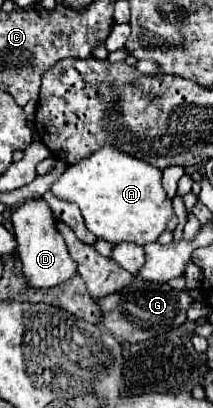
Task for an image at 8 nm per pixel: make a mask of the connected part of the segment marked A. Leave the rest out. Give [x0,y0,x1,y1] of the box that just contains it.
[50,146,174,246]

